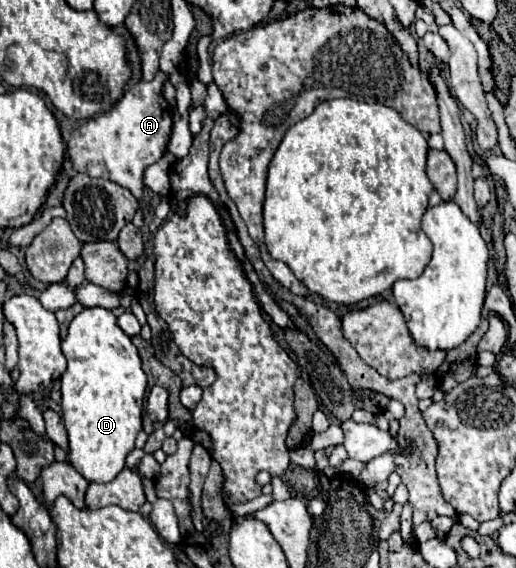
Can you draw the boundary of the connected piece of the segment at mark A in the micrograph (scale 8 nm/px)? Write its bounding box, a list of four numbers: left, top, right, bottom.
[38,69,172,229]

